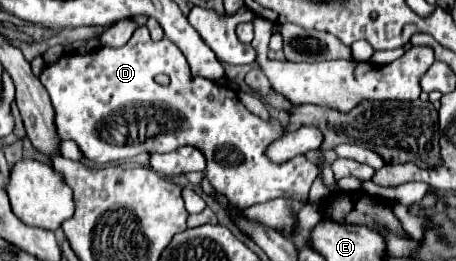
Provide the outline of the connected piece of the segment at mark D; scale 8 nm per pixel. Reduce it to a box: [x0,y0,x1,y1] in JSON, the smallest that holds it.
[40,26,318,208]

